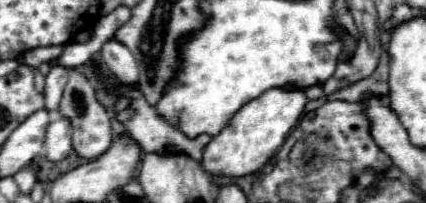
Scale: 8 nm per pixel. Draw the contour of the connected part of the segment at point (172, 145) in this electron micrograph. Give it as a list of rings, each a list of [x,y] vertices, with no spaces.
[[[93,62],[93,74],[97,76],[97,82],[99,82],[99,88],[101,88],[101,90],[111,92],[113,96],[127,96],[127,98],[129,98],[129,108],[133,108],[135,114],[133,114],[131,122],[125,122],[125,132],[141,146],[141,150],[143,150],[145,154],[151,154],[151,152],[155,152],[155,154],[187,154],[187,156],[195,158],[197,162],[203,160],[203,148],[207,146],[207,142],[211,142],[211,136],[201,134],[199,138],[189,140],[185,134],[181,134],[175,126],[171,126],[169,122],[165,122],[165,120],[155,112],[155,108],[143,98],[143,92],[139,90],[139,86],[135,86],[135,84],[127,86],[127,84],[121,84],[121,82],[115,82],[115,84],[113,84],[111,78],[103,72],[103,68],[101,68],[97,62]]]

